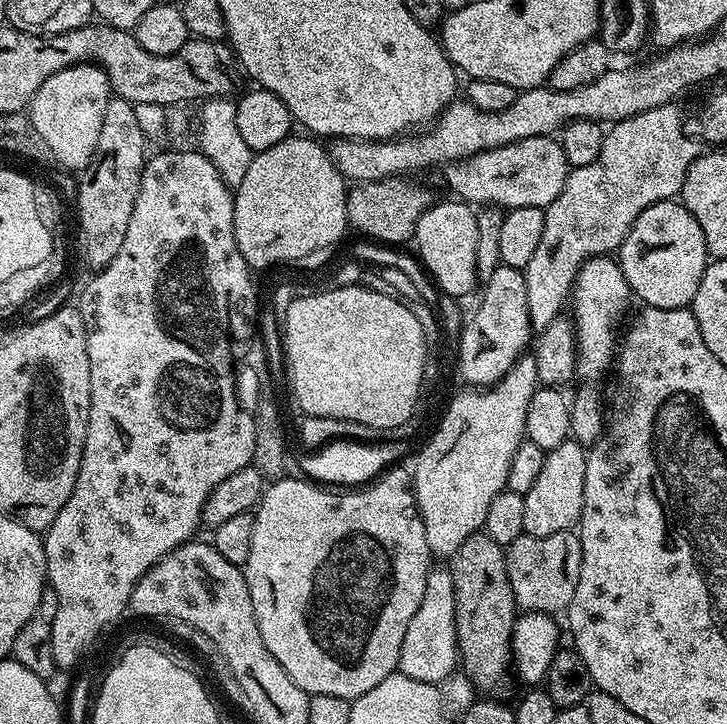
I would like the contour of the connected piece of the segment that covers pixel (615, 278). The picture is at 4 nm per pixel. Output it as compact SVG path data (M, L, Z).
M611 255L592 256L584 261L570 293L571 307L576 307L576 375L577 381L596 384L604 376L604 371L614 364L614 353L618 348L616 327L628 308L628 300L633 299L632 287L626 282L619 263Z

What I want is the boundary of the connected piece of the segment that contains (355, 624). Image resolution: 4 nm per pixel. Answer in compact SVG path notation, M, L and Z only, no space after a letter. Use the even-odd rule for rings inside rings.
M389 467L383 474L355 490L329 490L304 478L281 478L265 487L260 503L254 509L254 538L250 542L250 558L242 565L242 571L250 590L250 602L254 606L254 618L258 622L258 634L262 634L266 650L270 650L274 658L278 658L278 666L282 666L282 670L286 670L286 674L290 674L293 682L308 693L309 697L334 694L334 698L354 701L366 694L366 690L374 690L374 686L378 686L382 678L392 675L398 669L406 626L422 600L430 569L426 530L422 526L422 518L416 505L416 493L412 491L412 478L407 467L398 467Z

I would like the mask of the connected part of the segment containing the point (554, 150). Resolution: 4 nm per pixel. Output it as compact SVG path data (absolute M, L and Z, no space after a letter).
M535 136L498 146L457 160L445 167L444 180L455 199L469 206L495 206L501 210L534 206L545 209L562 194L570 165L559 139Z

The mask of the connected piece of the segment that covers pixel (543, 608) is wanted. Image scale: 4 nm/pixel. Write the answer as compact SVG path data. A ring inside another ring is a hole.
M572 530L549 536L519 536L514 543L507 545L506 566L512 593L523 611L563 613L570 606L578 586L582 566L580 537Z

